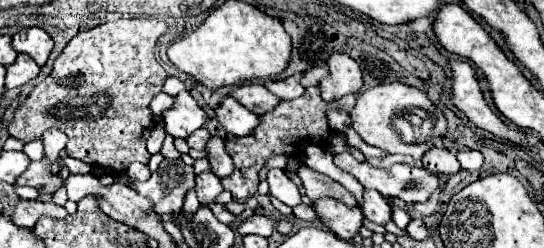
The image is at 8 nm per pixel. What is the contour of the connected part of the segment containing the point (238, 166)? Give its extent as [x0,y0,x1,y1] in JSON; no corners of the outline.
[221,88,355,200]

